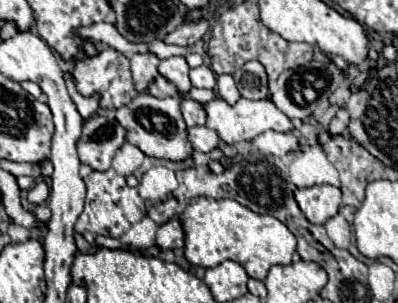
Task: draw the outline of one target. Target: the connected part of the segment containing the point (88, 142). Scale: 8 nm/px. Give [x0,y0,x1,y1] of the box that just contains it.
[77,115,125,171]

